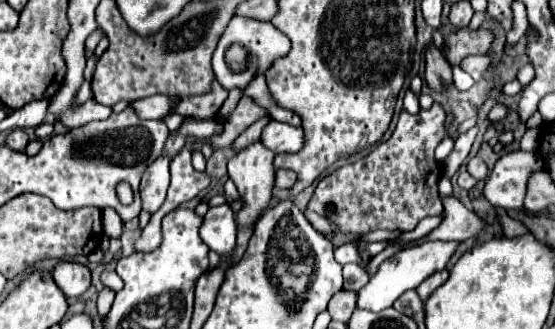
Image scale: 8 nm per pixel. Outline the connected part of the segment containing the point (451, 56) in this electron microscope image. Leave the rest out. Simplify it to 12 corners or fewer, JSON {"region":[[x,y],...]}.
{"region":[[454,29],[446,37],[446,61],[486,55],[490,31]]}

